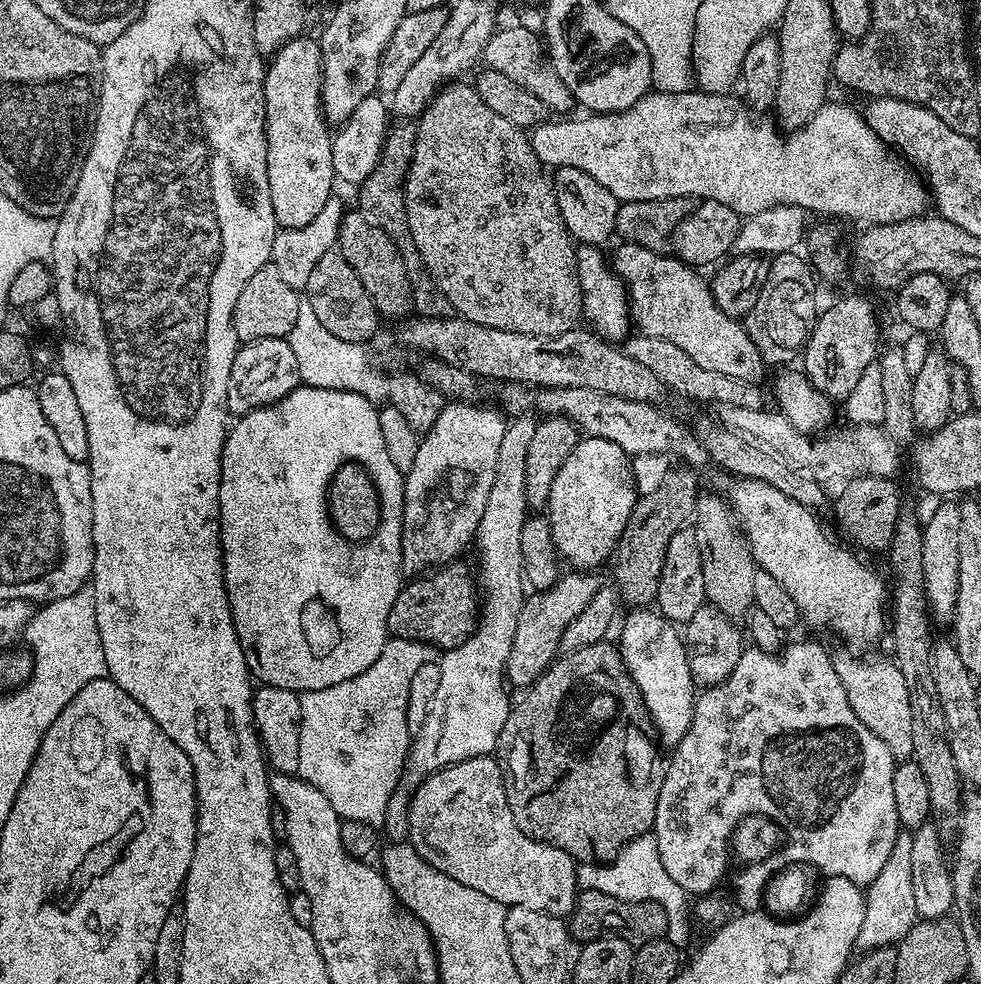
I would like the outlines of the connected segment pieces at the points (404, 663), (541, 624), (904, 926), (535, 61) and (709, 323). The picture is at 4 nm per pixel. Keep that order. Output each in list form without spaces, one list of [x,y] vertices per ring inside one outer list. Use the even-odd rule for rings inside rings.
[[[389,638],[384,644],[382,654],[378,654],[374,666],[370,666],[362,674],[358,674],[346,682],[338,682],[338,686],[330,686],[326,690],[300,693],[302,726],[300,727],[300,741],[298,742],[298,775],[301,780],[310,782],[318,790],[322,790],[322,794],[326,794],[326,798],[330,798],[330,806],[334,806],[334,810],[339,814],[341,821],[362,820],[365,822],[377,822],[376,820],[383,821],[385,819],[390,798],[401,783],[402,773],[408,763],[408,749],[410,747],[410,732],[408,736],[408,695],[412,692],[412,679],[415,678],[416,671],[423,666],[424,655],[427,652],[430,652],[427,644],[419,644],[413,640]]]
[[[572,570],[561,575],[554,586],[533,591],[525,599],[522,610],[518,614],[518,630],[514,630],[514,642],[510,646],[510,658],[506,680],[513,689],[527,689],[557,659],[562,648],[564,631],[586,606],[596,593],[598,581],[595,575],[585,574],[580,570]]]
[[[901,830],[894,842],[894,850],[886,860],[886,866],[878,873],[878,878],[867,885],[864,893],[864,917],[862,928],[858,930],[856,948],[887,948],[903,940],[904,935],[917,923],[918,917],[914,910],[914,885],[912,885],[912,859],[910,849],[914,846],[913,833]]]
[[[523,26],[515,27],[501,27],[493,32],[490,42],[486,42],[484,47],[483,63],[489,68],[498,70],[498,74],[506,74],[514,82],[530,90],[530,94],[534,94],[534,98],[538,98],[545,109],[552,111],[553,108],[554,111],[560,112],[556,114],[571,113],[568,111],[574,108],[572,95],[570,90],[566,90],[562,78],[558,78],[541,37]]]
[[[624,242],[619,246],[621,248],[617,250],[616,257],[611,257],[610,263],[630,293],[630,316],[635,327],[637,324],[640,327],[637,329],[643,335],[674,343],[679,349],[690,354],[703,369],[742,379],[746,383],[755,384],[762,381],[766,361],[762,358],[758,346],[750,342],[750,334],[737,317],[727,316],[722,314],[722,310],[718,310],[718,302],[714,302],[709,281],[703,280],[693,265],[685,264],[683,260],[676,259],[675,255],[646,250],[637,244]]]

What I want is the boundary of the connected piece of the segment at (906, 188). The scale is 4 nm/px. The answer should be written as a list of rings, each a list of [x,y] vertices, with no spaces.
[[[652,90],[649,91],[648,95],[642,97],[638,102],[634,102],[634,106],[630,106],[630,110],[626,110],[625,112],[610,112],[607,114],[584,114],[581,115],[581,120],[568,120],[572,118],[560,118],[557,124],[551,124],[551,122],[545,122],[542,124],[537,124],[535,128],[531,129],[530,132],[530,139],[532,145],[534,146],[534,154],[538,154],[538,158],[540,159],[541,164],[547,166],[549,169],[555,170],[558,168],[573,168],[574,170],[582,170],[582,174],[590,174],[590,178],[594,178],[594,182],[599,182],[601,186],[606,186],[606,190],[610,190],[610,194],[614,194],[614,198],[618,198],[621,202],[625,200],[629,200],[630,202],[642,202],[643,200],[673,200],[674,198],[678,198],[679,196],[690,196],[695,198],[697,201],[701,200],[713,200],[714,202],[722,202],[722,206],[730,206],[730,210],[734,210],[737,212],[740,217],[747,218],[754,214],[758,214],[759,211],[766,210],[767,208],[772,208],[777,204],[793,204],[796,207],[804,208],[804,211],[808,214],[813,214],[813,212],[817,212],[820,215],[820,218],[836,218],[832,216],[845,216],[848,220],[861,220],[861,225],[864,226],[871,226],[874,224],[897,224],[898,222],[902,222],[903,220],[910,220],[913,219],[921,213],[925,211],[924,207],[929,207],[930,204],[930,193],[926,187],[925,181],[921,179],[919,175],[903,159],[897,158],[889,149],[886,147],[883,140],[881,140],[879,134],[876,133],[875,128],[872,127],[871,123],[863,115],[860,116],[858,113],[855,112],[854,109],[851,108],[848,104],[832,104],[833,102],[826,102],[823,106],[818,109],[817,112],[813,114],[810,119],[802,125],[801,128],[789,131],[787,133],[788,136],[783,140],[782,137],[779,136],[781,133],[778,131],[777,125],[773,123],[771,119],[762,120],[766,118],[760,118],[760,121],[751,120],[748,117],[750,115],[749,109],[746,107],[745,101],[743,99],[737,98],[735,100],[735,95],[732,94],[721,94],[718,92],[702,92],[699,90],[689,90],[686,92],[662,92],[659,90]]]

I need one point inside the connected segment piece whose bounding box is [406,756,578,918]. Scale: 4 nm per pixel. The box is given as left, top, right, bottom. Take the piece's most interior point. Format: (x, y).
(459, 820)

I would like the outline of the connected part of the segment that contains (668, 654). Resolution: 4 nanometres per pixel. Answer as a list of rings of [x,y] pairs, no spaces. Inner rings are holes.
[[[632,610],[628,613],[628,621],[618,639],[618,651],[636,688],[644,697],[644,707],[650,717],[651,727],[658,733],[659,743],[675,746],[682,742],[690,726],[698,695],[681,633],[677,625],[661,616],[659,611]]]

